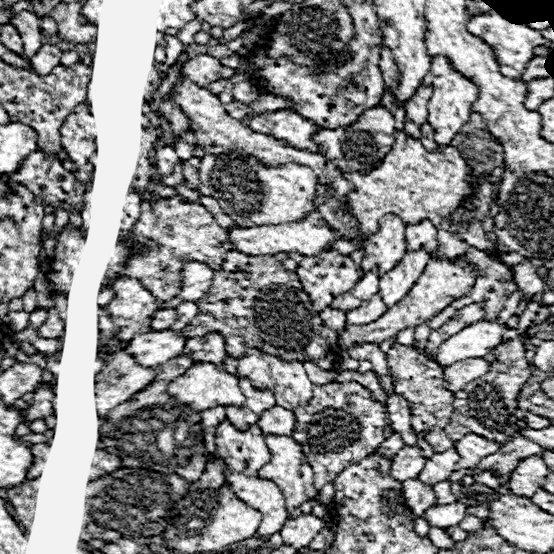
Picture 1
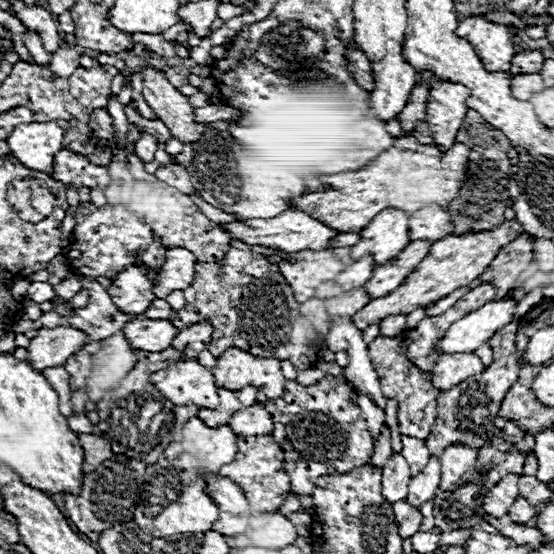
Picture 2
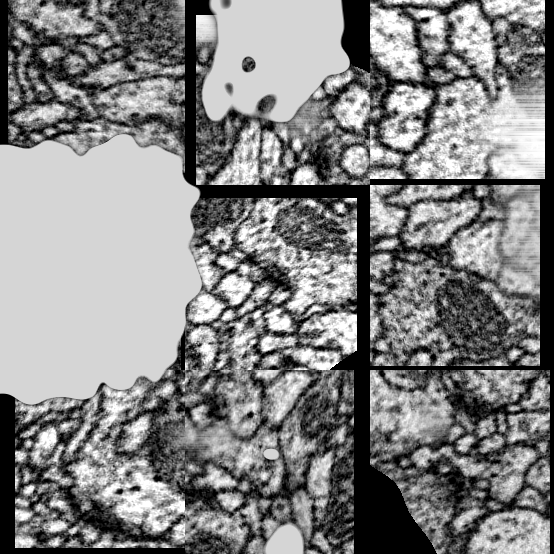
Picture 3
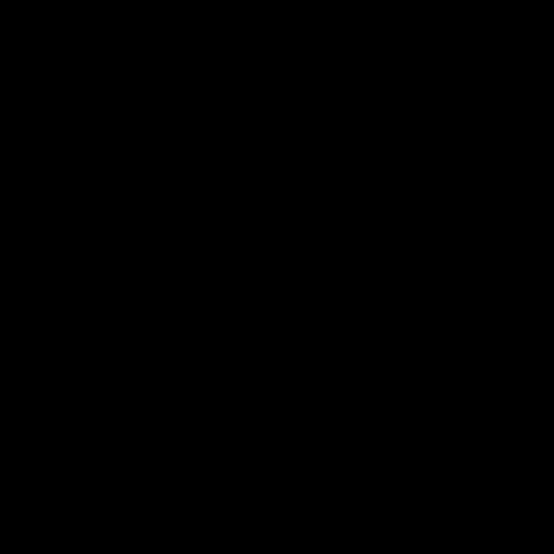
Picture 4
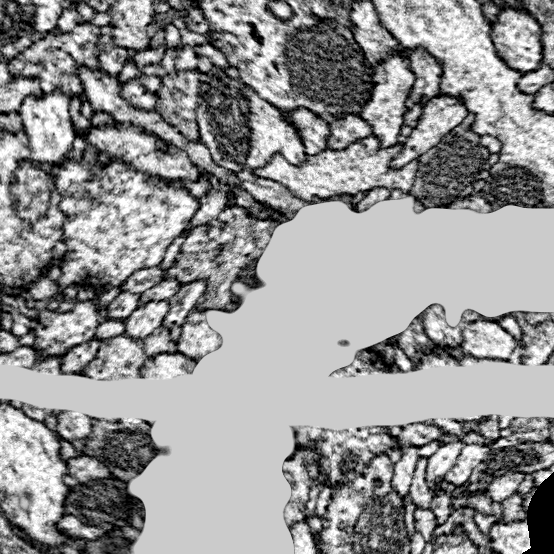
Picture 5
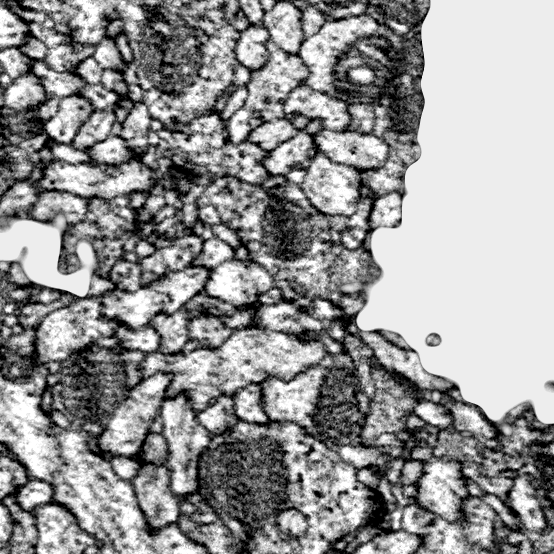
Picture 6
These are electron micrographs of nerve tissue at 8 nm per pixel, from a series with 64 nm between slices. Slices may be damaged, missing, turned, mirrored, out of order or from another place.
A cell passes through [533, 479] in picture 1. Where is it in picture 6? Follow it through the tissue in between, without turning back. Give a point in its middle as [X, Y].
[25, 92]

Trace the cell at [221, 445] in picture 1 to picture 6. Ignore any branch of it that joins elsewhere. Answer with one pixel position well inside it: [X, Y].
[303, 103]

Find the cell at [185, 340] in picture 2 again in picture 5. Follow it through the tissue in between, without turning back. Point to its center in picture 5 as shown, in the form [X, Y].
[187, 297]

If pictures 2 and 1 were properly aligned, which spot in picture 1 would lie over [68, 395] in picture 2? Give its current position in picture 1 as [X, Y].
[32, 417]

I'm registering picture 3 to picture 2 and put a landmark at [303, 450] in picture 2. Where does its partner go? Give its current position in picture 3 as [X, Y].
[210, 229]

